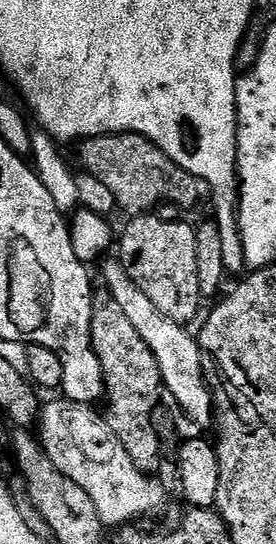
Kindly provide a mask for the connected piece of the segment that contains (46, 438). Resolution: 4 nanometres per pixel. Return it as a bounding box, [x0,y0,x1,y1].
[39,398,165,526]

